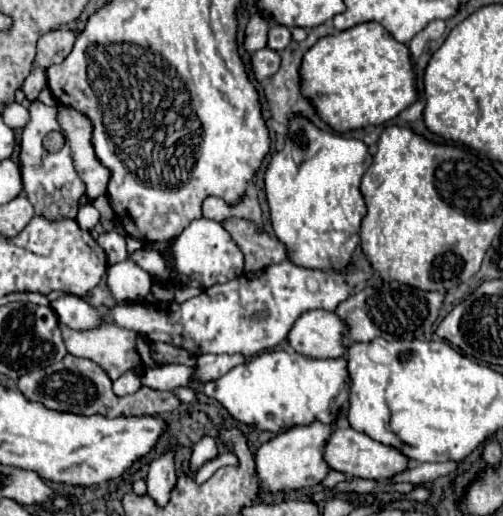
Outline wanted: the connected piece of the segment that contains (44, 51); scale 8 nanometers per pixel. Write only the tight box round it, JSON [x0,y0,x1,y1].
[35,30,77,70]

